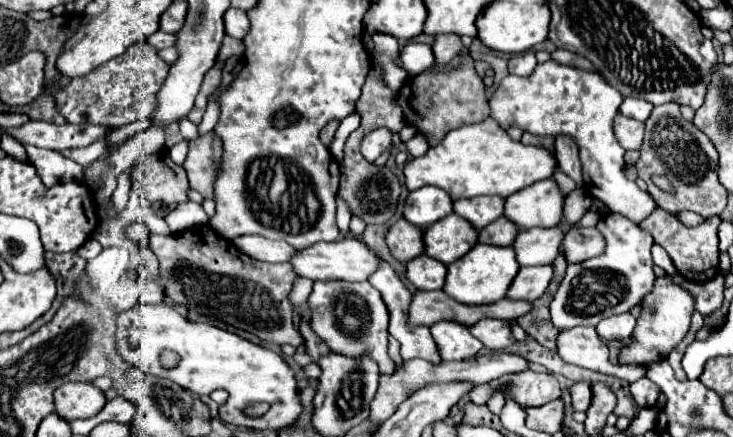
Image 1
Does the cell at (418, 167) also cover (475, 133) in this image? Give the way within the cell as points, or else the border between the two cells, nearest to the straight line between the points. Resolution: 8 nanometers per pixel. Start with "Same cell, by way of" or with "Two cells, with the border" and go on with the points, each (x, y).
Same cell, by way of (464, 147)

